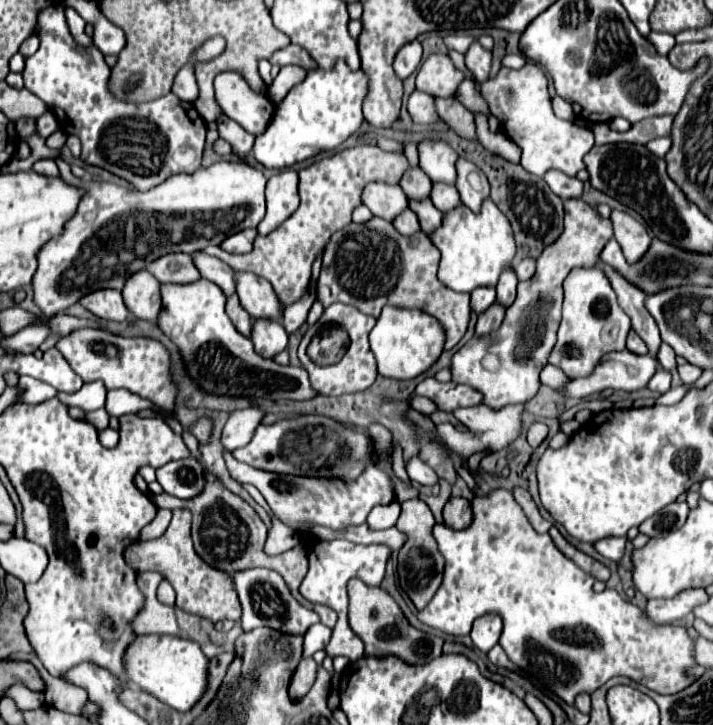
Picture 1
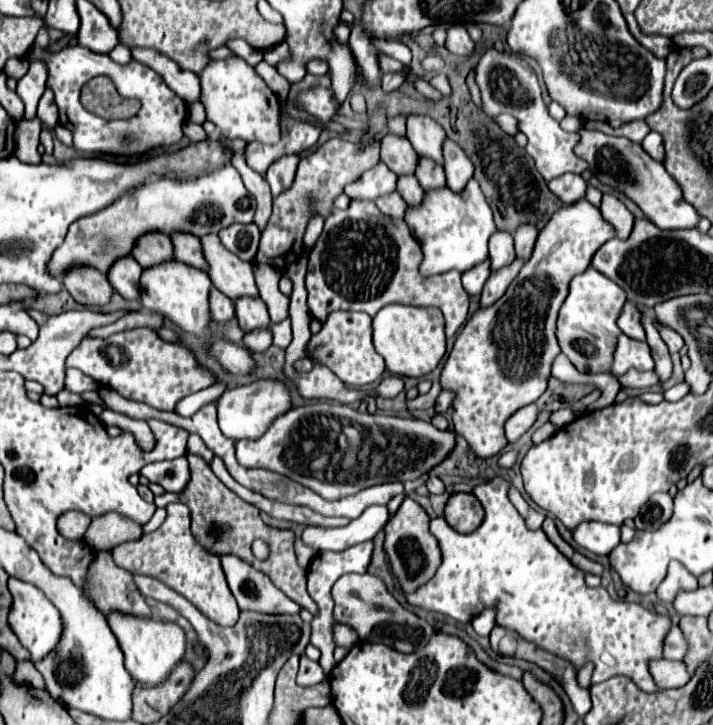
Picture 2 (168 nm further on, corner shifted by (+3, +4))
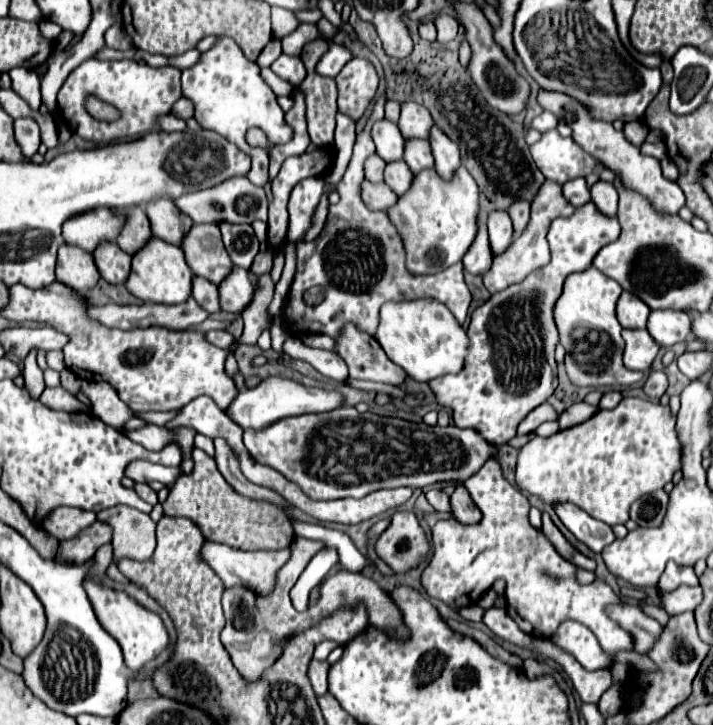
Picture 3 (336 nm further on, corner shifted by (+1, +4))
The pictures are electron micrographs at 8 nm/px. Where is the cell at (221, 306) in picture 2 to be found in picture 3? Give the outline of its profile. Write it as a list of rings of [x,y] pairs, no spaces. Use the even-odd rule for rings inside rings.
[[[193,275],[193,299],[211,315],[221,311],[217,285],[209,283],[209,279],[201,279],[201,277]]]

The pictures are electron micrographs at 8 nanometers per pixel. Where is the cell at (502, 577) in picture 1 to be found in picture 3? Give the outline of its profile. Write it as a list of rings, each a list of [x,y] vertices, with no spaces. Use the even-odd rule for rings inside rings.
[[[489,459],[463,485],[483,511],[483,519],[477,525],[463,525],[457,519],[447,519],[433,527],[435,553],[421,577],[431,597],[459,609],[475,605],[495,579],[505,579],[507,613],[527,635],[549,639],[561,621],[575,619],[595,633],[609,659],[613,659],[619,649],[633,649],[631,635],[605,615],[605,605],[619,603],[621,599],[601,579],[589,585],[579,585],[575,581],[577,567],[565,561],[539,529],[531,527],[527,519],[531,509],[529,501],[519,489],[509,485],[497,459]]]

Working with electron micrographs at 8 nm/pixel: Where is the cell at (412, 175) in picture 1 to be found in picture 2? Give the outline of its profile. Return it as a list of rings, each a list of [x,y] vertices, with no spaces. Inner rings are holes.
[[[387,135],[383,139],[381,147],[381,161],[395,173],[395,175],[413,175],[415,167],[419,165],[419,155],[415,155],[415,149],[411,147],[409,139]]]

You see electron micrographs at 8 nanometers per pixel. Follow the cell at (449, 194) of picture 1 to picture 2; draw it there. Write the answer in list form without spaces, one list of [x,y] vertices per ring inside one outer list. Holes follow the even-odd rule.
[[[419,159],[419,167],[415,171],[415,177],[423,191],[433,191],[445,187],[445,171],[441,165],[437,165],[431,159]]]

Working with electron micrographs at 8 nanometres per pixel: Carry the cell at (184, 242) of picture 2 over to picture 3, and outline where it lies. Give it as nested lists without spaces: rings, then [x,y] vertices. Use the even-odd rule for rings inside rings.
[[[157,199],[157,201],[147,203],[145,213],[149,215],[153,235],[177,247],[181,245],[181,239],[193,225],[189,215],[187,217],[181,215],[181,211],[177,211],[171,199]]]

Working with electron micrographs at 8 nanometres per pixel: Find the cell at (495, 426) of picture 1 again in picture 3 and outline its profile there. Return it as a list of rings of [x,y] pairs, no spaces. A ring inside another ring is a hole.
[[[543,403],[543,405],[539,405],[537,409],[533,409],[533,411],[523,419],[523,423],[519,425],[517,433],[519,433],[519,435],[529,435],[529,433],[535,431],[541,423],[545,423],[545,421],[557,421],[557,419],[559,419],[559,415],[555,413],[555,409],[553,409],[549,403]]]

